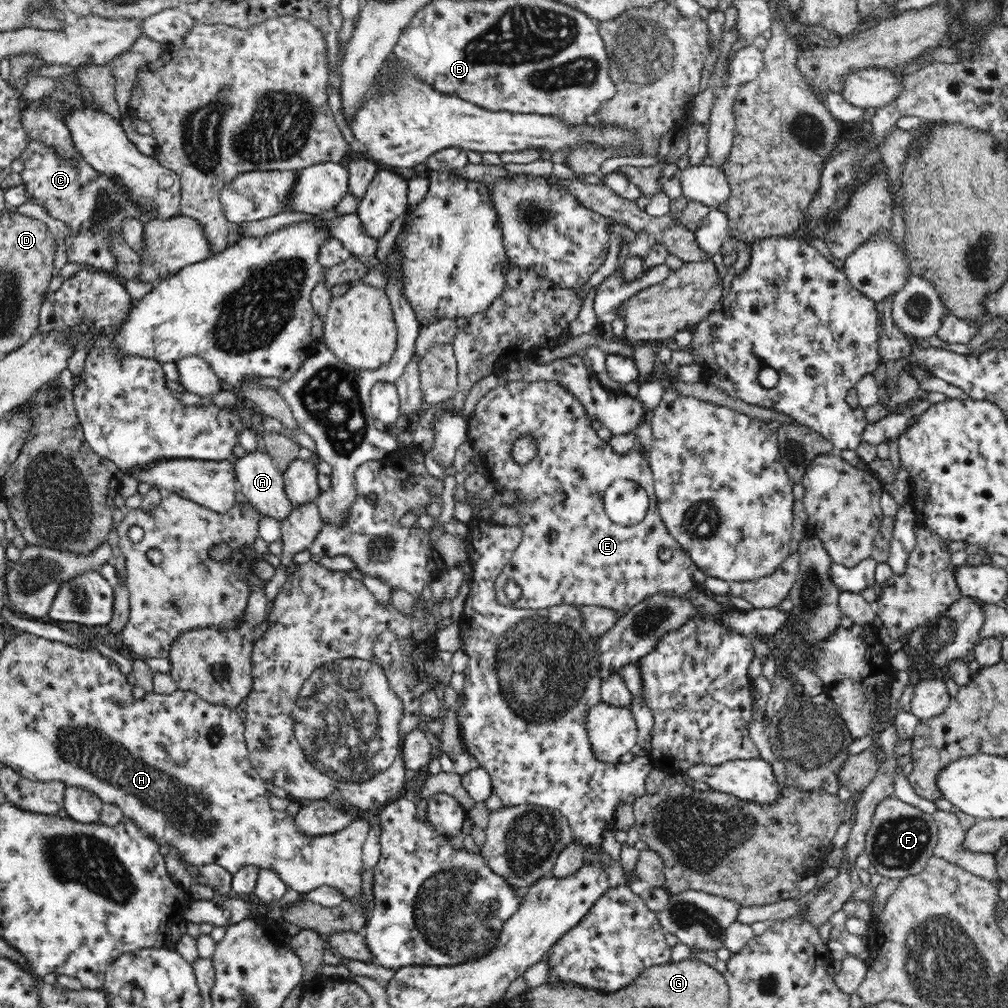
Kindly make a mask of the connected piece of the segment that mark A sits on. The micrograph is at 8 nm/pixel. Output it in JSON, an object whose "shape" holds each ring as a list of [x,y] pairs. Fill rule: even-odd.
{"shape":[[[239,451],[232,458],[232,467],[238,490],[263,516],[271,516],[280,521],[292,512],[292,505],[284,491],[283,472],[274,464],[267,451]]]}

